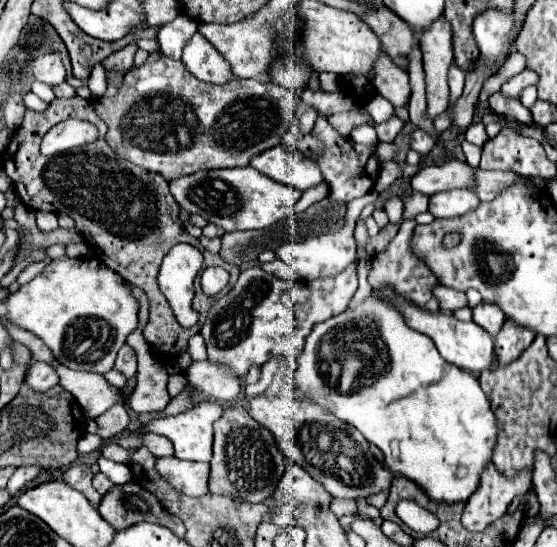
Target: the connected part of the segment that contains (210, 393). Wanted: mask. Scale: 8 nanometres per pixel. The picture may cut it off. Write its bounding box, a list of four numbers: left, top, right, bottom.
[184,360,244,400]

